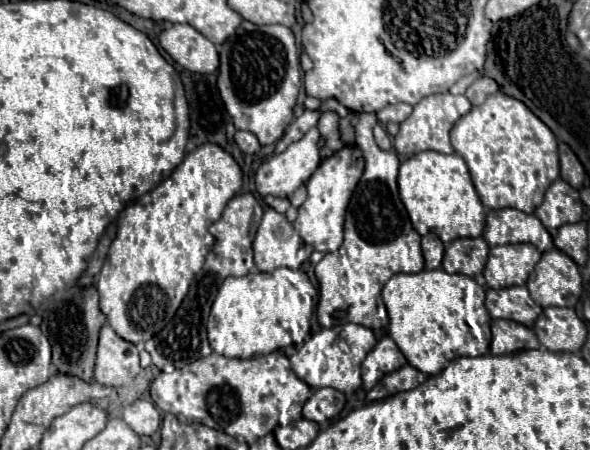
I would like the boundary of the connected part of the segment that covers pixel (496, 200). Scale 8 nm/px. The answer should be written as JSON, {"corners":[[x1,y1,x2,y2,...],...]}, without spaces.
{"corners":[[497,91,495,95,489,95,489,99,483,105,473,107,467,115,463,115,453,125,451,145,453,145,455,153,465,159,473,185,477,189,477,195,487,209,511,207,511,209,519,209,523,213,535,213,535,209,543,203,545,191,559,177,557,137,521,101,507,97,501,91]]}

